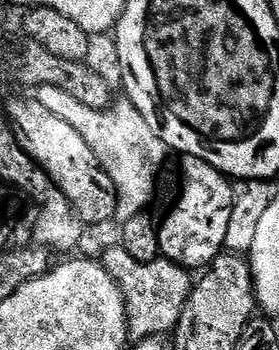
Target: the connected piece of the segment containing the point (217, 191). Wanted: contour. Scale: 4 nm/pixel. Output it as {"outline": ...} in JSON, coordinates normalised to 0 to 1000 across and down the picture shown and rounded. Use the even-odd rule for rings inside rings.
{"outline":[[[652,446],[645,460],[649,554],[638,557],[620,597],[649,611],[631,620],[627,611],[606,609],[591,620],[591,634],[573,634],[563,657],[566,706],[588,717],[588,743],[620,746],[659,769],[720,774],[742,757],[735,723],[749,723],[753,737],[771,737],[806,711],[806,669],[785,646],[803,649],[814,637],[828,637],[828,591],[842,540],[824,509],[771,477],[756,477],[756,466],[670,446]],[[616,654],[634,663],[638,680],[620,677],[606,689],[606,663]],[[602,700],[620,711],[599,714]]]}

